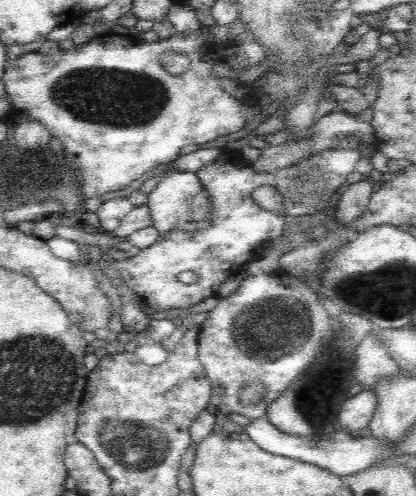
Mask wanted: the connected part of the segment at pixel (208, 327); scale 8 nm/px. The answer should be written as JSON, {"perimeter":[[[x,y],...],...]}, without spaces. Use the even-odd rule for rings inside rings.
{"perimeter":[[[282,269],[277,270],[277,272],[271,272],[270,274],[247,276],[247,278],[243,280],[243,284],[241,284],[241,286],[237,286],[237,290],[227,290],[227,294],[223,294],[221,298],[218,297],[218,302],[216,306],[210,310],[209,317],[200,324],[199,338],[197,338],[198,357],[201,363],[203,363],[203,367],[205,367],[207,380],[211,383],[210,403],[214,404],[217,406],[218,410],[228,415],[241,414],[241,416],[247,416],[247,418],[251,418],[251,420],[257,420],[257,418],[265,417],[268,404],[271,404],[273,400],[277,400],[277,398],[279,398],[279,396],[281,396],[281,394],[283,394],[289,386],[293,385],[295,380],[299,379],[300,376],[303,375],[303,372],[309,368],[309,364],[312,364],[315,358],[319,358],[319,356],[321,356],[325,342],[331,342],[331,338],[335,338],[335,336],[339,334],[337,326],[333,326],[333,324],[337,324],[337,322],[333,320],[333,317],[329,314],[325,307],[323,307],[323,300],[324,299],[321,298],[315,289],[311,289],[311,287],[305,285],[301,279],[289,275]],[[253,379],[261,379],[261,381],[265,383],[265,387],[267,387],[267,394],[263,396],[263,400],[261,402],[257,402],[257,404],[247,404],[247,406],[245,406],[244,404],[241,404],[241,401],[239,400],[239,391],[246,382]]]}

